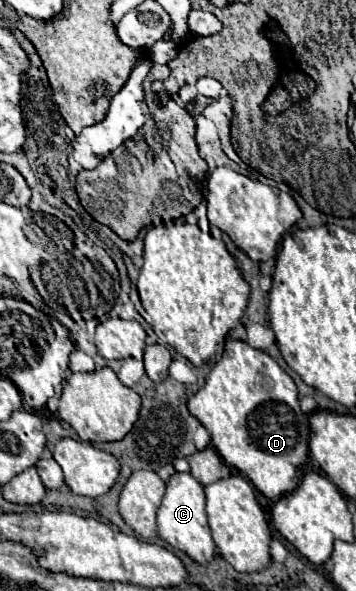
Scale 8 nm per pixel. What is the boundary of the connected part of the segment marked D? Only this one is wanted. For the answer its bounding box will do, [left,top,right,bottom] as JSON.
[187,338,309,500]

